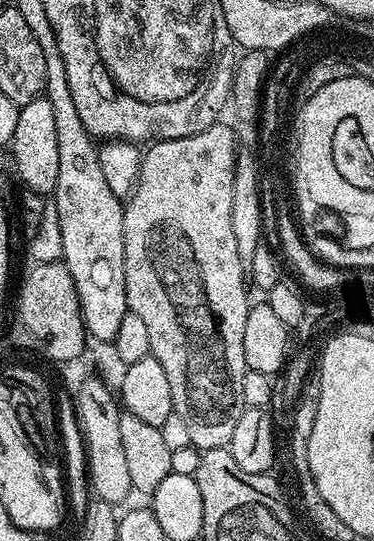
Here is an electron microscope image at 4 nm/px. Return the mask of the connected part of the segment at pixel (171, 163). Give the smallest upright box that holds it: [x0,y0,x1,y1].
[123,121,241,452]

